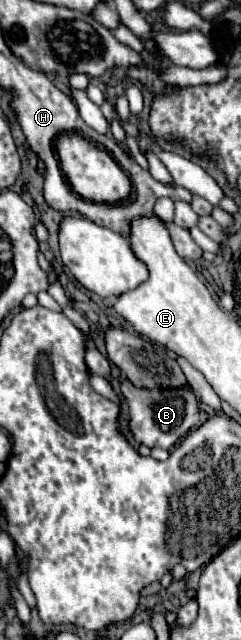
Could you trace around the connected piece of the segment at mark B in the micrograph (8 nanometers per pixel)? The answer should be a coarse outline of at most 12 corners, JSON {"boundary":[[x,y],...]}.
{"boundary":[[122,380],[134,438],[170,450],[200,422],[186,388]]}

